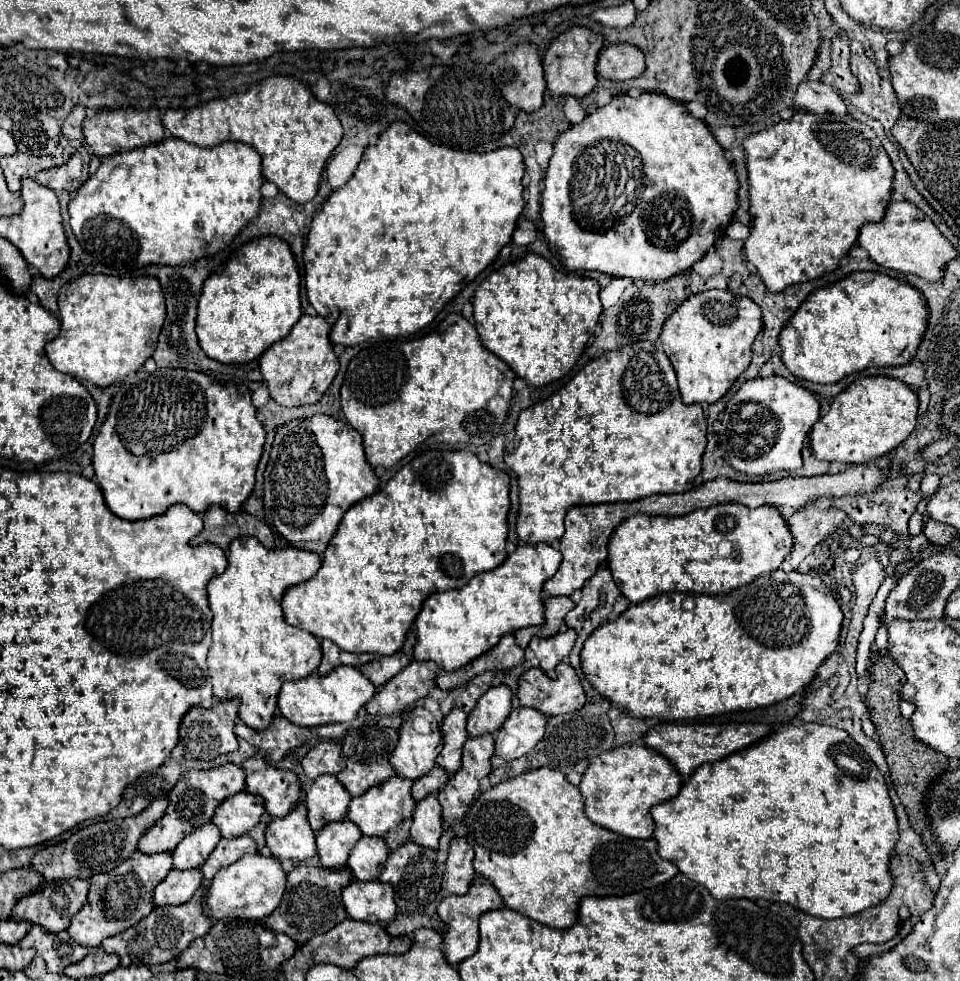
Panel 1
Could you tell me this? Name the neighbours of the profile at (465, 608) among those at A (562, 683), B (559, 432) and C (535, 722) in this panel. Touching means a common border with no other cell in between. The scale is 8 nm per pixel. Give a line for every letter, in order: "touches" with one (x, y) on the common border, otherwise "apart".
A: apart
B: touches (536, 544)
C: apart

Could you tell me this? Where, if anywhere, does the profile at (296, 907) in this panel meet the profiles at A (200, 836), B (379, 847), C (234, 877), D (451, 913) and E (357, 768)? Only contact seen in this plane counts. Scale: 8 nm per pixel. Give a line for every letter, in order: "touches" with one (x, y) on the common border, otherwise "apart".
A: apart
B: touches (350, 872)
C: touches (280, 900)
D: apart
E: apart

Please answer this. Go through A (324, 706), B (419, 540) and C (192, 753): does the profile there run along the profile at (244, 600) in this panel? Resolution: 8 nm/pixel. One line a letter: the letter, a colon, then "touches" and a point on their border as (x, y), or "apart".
A: touches (285, 683)
B: touches (284, 596)
C: touches (229, 699)

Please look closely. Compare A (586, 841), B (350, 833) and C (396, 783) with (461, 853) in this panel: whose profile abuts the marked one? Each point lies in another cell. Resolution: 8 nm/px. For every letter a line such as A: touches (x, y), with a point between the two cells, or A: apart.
A: touches (474, 854)
B: apart
C: apart

